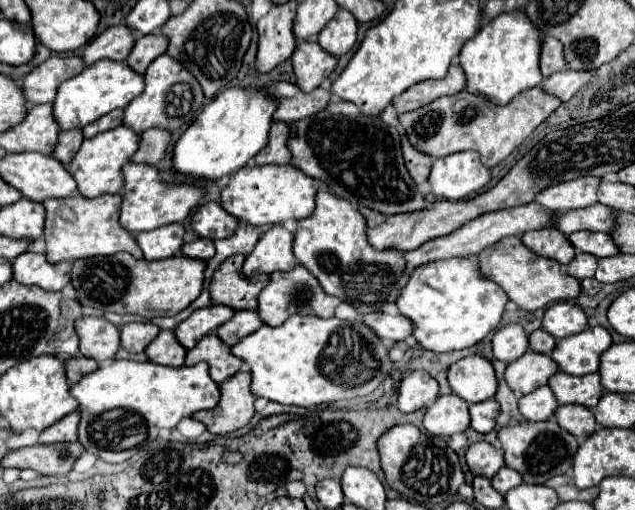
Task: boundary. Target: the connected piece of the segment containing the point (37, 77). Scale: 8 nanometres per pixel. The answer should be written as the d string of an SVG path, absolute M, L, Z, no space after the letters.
M75 56L45 60L23 78L21 90L27 104L51 104L59 84L77 76L83 68L83 60Z

